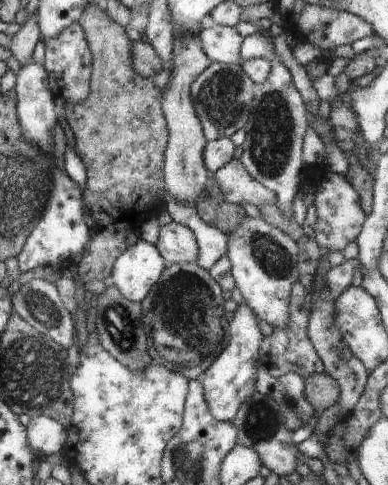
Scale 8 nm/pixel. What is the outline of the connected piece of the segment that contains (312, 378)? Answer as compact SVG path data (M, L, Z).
M314 373L303 379L305 399L313 406L316 412L324 411L329 406L339 402L340 387L330 375Z

